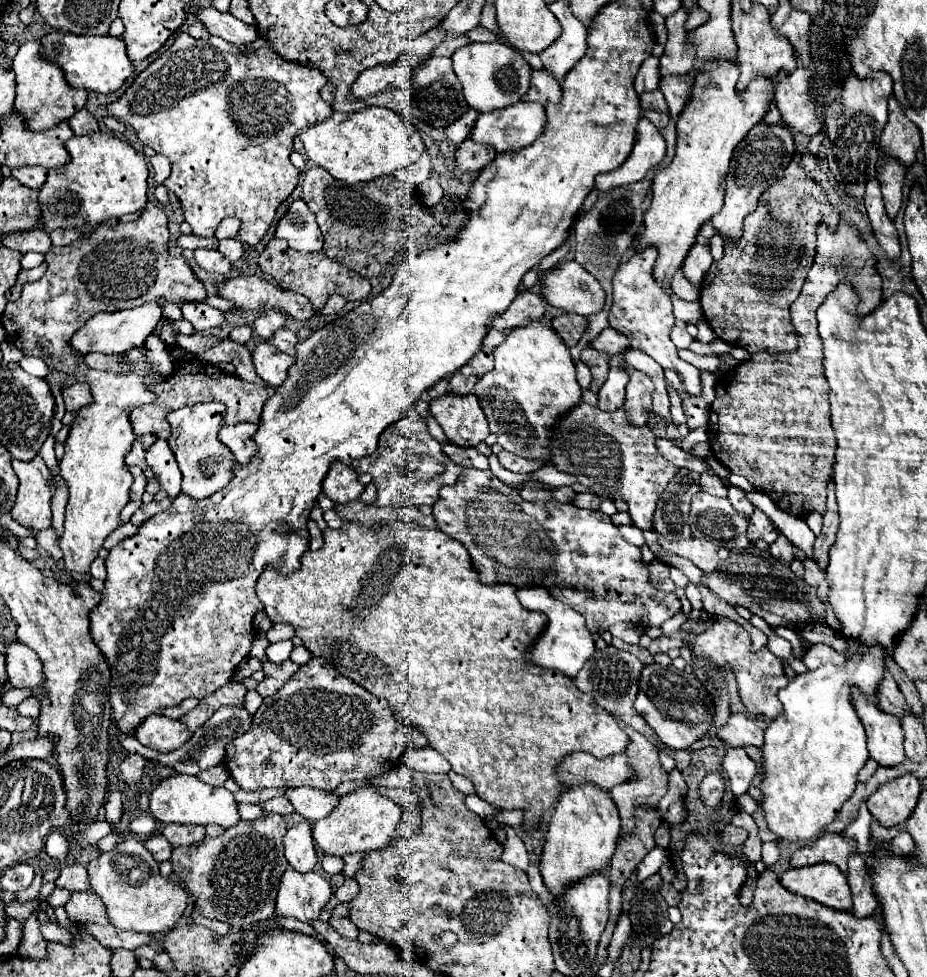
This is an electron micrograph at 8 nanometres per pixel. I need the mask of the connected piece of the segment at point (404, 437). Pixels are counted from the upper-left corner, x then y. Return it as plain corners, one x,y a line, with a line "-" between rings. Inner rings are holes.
418,400
400,420
396,420
390,428
386,428
380,434
380,442
374,454
358,458
352,462
352,468
362,474
368,472
372,474
372,484
378,488
378,498
376,498
376,506
404,506
404,504
414,504
414,506
422,506
422,504
434,504
438,498
438,490
444,484
454,484
458,474
462,472
460,466
456,466
452,460
446,458
446,454
442,452
442,444
438,440
434,440
428,432
428,424
426,418
430,414
428,402
-
408,456
430,456
436,462
444,464
444,472
434,476
432,480
422,480
418,476
408,476
406,472
406,458

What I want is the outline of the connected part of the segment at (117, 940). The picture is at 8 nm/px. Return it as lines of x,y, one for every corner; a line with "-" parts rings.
72,892
72,900
68,900
64,906
70,922
84,924
86,930
106,948
130,950
150,944
152,940
150,934
124,932
108,924
108,916
104,916
104,904
100,904
96,892

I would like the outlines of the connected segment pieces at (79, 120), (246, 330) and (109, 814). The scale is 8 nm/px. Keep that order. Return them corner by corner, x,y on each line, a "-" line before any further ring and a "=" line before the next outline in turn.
82,108
78,114
72,116
72,120
70,120
70,128
74,128
74,134
84,136
84,134
92,134
92,132
96,132
96,130
98,130
98,122
94,120
94,116
92,116
86,108
=
238,326
238,328
234,328
234,330
228,334
230,340
242,342
242,344
246,344
246,342
250,340
250,336
252,336
252,328
250,328
250,326
=
110,790
108,792
108,802
106,802
106,820
110,824
114,824
114,822
120,820
120,814
122,814
122,798
120,798
120,792
118,790

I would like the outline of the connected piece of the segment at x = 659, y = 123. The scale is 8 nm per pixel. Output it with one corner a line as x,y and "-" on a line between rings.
644,110
642,116
646,116
658,130
662,130
668,124
668,114
660,114
660,112
652,112
652,110

